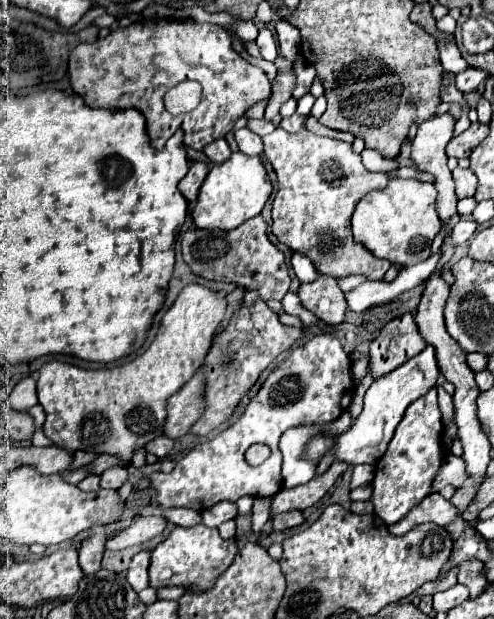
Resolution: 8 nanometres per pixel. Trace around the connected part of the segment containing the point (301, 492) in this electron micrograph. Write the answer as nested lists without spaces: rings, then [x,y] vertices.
[[[334,461],[324,475],[312,477],[308,483],[298,485],[298,487],[282,489],[272,499],[272,513],[284,513],[284,511],[292,511],[292,509],[304,511],[304,509],[316,505],[326,495],[326,491],[334,485],[338,475],[342,475],[346,469],[348,469],[348,465]]]

